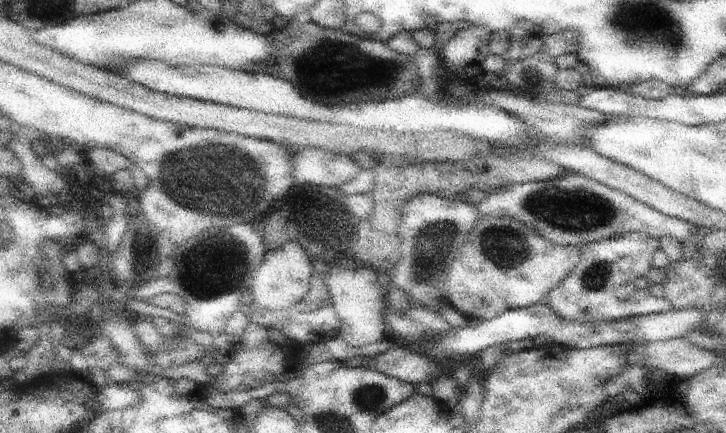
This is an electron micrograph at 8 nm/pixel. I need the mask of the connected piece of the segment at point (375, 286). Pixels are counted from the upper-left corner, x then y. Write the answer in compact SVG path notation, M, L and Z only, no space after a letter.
M362 264L355 269L334 266L326 274L325 279L328 290L331 292L332 305L340 319L339 335L348 344L362 348L362 346L370 346L373 342L376 344L390 336L390 328L386 322L387 288L380 282L377 271L370 266L362 266Z

